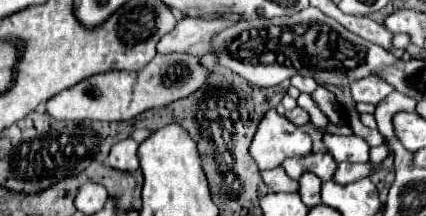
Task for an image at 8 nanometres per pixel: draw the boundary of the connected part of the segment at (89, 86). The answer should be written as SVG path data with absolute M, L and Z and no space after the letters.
M157 54L141 70L111 70L81 80L79 84L59 92L47 102L47 112L55 120L103 120L103 122L123 122L149 108L161 108L175 100L181 100L197 92L209 78L211 70L201 66L199 56L191 54Z

